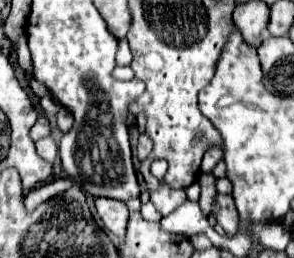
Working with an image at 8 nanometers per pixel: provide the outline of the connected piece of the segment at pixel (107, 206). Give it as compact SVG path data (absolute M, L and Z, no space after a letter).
M99 197L99 199L95 199L95 207L97 207L99 217L107 225L107 229L111 229L119 239L123 239L127 233L127 219L129 219L127 205L117 199Z

